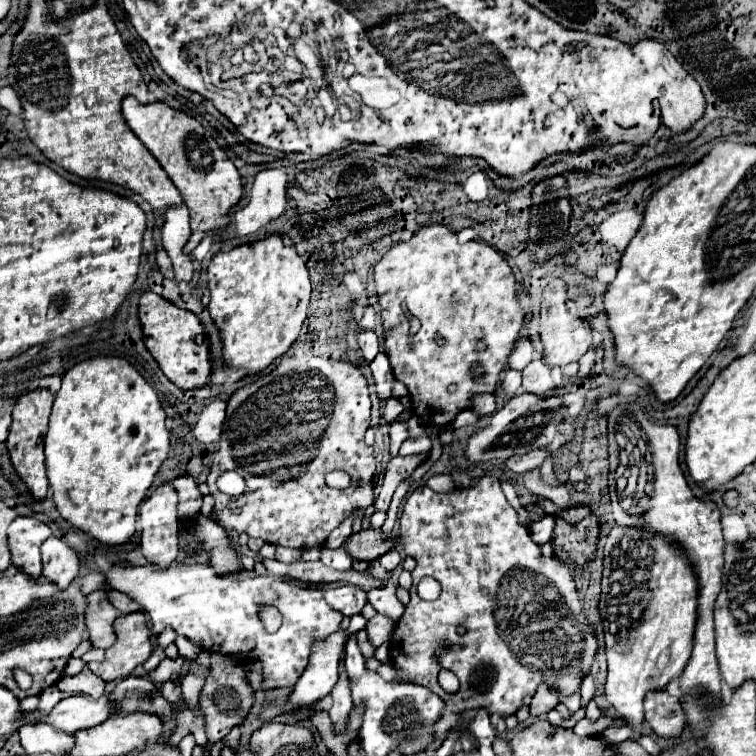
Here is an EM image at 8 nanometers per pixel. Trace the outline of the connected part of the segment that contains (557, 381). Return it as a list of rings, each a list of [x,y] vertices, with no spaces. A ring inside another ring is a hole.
[[[535,359],[523,369],[521,391],[533,393],[537,397],[551,397],[551,395],[557,395],[555,393],[557,389],[561,389],[569,383],[570,381],[563,377],[560,368],[553,367],[553,375],[551,375],[551,369],[547,365],[543,365],[541,359]]]

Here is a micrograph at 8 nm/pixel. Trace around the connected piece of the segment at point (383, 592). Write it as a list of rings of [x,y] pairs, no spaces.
[[[390,579],[386,587],[382,589],[373,588],[367,591],[367,601],[373,605],[373,609],[381,615],[389,615],[393,621],[401,619],[401,613],[405,607],[399,603],[396,596],[397,583]]]

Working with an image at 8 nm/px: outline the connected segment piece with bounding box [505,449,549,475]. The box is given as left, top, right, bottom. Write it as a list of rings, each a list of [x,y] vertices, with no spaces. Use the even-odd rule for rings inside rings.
[[[535,449],[535,451],[525,453],[525,455],[509,457],[509,459],[505,461],[505,467],[507,467],[507,469],[511,469],[513,473],[517,473],[517,475],[523,475],[525,471],[531,471],[531,469],[539,467],[539,465],[545,461],[545,457],[547,457],[547,455],[549,455],[549,453],[547,453],[547,451],[543,451],[543,449]]]

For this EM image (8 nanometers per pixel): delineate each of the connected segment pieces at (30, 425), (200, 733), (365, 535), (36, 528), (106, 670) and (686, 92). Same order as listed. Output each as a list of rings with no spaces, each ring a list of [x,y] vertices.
[[[35,389],[35,391],[29,391],[27,395],[23,395],[21,399],[17,399],[15,409],[13,409],[13,425],[11,425],[9,439],[7,439],[11,463],[17,471],[17,475],[21,477],[21,481],[27,485],[29,493],[37,501],[43,501],[47,497],[47,491],[49,491],[47,473],[45,473],[43,437],[47,433],[47,421],[49,421],[53,401],[55,401],[55,395],[51,395],[49,389]]]
[[[181,705],[177,711],[177,727],[171,735],[173,743],[179,743],[185,735],[193,735],[199,747],[207,747],[207,731],[205,731],[205,715],[197,707],[197,711],[189,709],[187,705]]]
[[[381,529],[359,531],[357,535],[349,537],[343,543],[343,549],[347,549],[351,557],[357,557],[357,559],[363,559],[363,561],[373,561],[373,559],[385,555],[387,551],[391,551],[393,547],[395,547],[393,537],[383,535]]]
[[[17,517],[7,529],[7,541],[11,551],[11,565],[23,571],[27,577],[41,577],[41,543],[51,535],[49,525],[35,517]]]
[[[129,613],[113,625],[117,641],[105,651],[103,661],[89,663],[89,669],[103,681],[119,681],[143,665],[151,655],[151,631],[145,623],[145,613]]]
[[[639,41],[633,47],[633,53],[641,59],[647,73],[653,77],[657,85],[657,101],[661,105],[661,117],[663,123],[673,133],[685,133],[693,127],[695,121],[699,121],[705,115],[705,97],[701,93],[699,83],[681,67],[681,63],[667,51],[667,47],[659,41]]]

